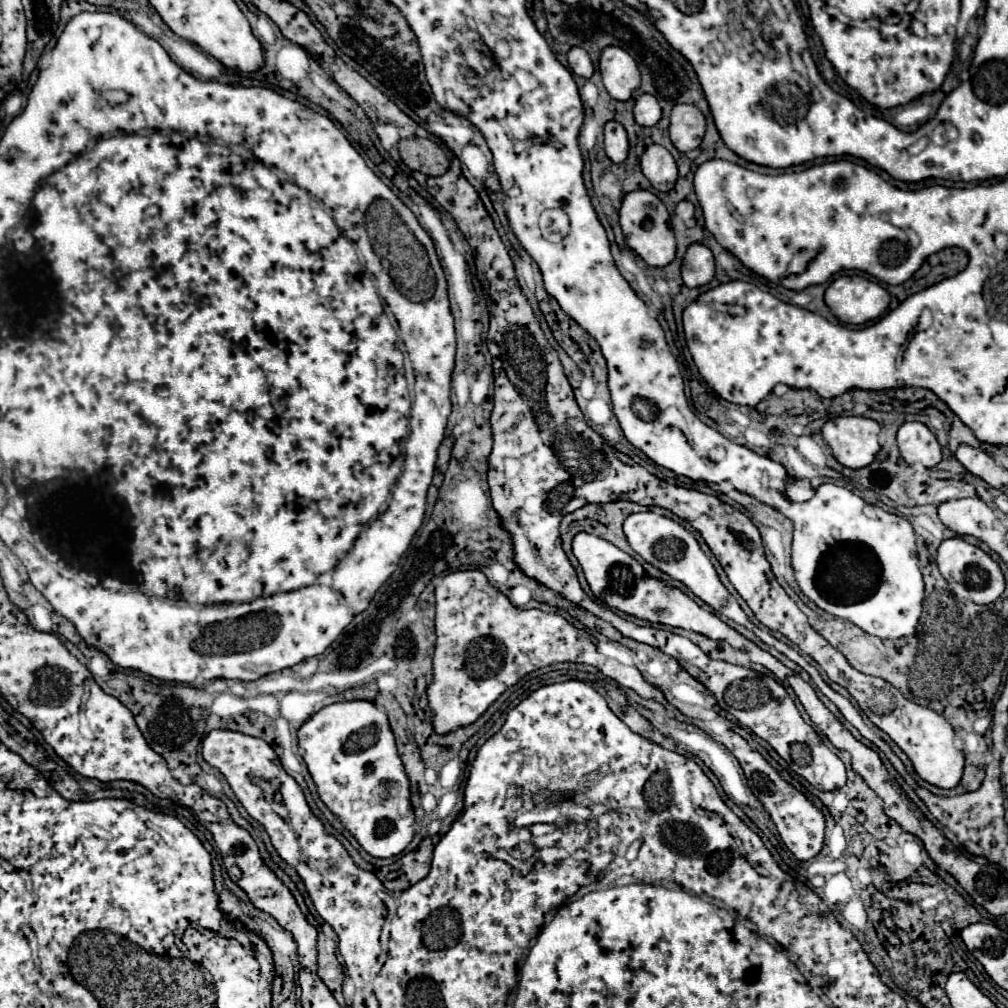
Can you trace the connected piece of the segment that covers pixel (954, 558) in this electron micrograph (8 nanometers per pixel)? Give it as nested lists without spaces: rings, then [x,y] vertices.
[[[953,537],[953,539],[947,539],[941,543],[941,547],[937,551],[937,565],[939,565],[941,575],[947,581],[955,581],[955,583],[961,583],[963,587],[967,587],[969,599],[975,601],[977,605],[989,605],[995,599],[999,599],[1001,593],[1005,591],[1005,577],[1003,577],[999,563],[993,561],[981,547],[969,545],[961,537]]]

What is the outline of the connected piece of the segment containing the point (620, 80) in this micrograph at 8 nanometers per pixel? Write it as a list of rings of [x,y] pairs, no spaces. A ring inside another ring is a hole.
[[[605,47],[599,59],[599,71],[607,93],[617,101],[629,101],[641,83],[635,59],[621,47]]]

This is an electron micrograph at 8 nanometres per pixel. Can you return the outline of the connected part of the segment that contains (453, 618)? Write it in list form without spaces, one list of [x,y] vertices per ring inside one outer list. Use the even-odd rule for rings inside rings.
[[[481,569],[473,571],[457,571],[447,577],[443,577],[437,587],[435,587],[435,597],[437,597],[437,615],[435,615],[435,631],[437,631],[437,649],[433,657],[433,683],[427,689],[429,695],[429,705],[433,711],[433,727],[437,733],[449,733],[457,727],[471,725],[473,721],[479,719],[479,715],[485,713],[485,709],[511,685],[515,685],[521,677],[527,673],[547,667],[551,663],[561,663],[561,661],[573,661],[573,663],[587,663],[603,671],[607,677],[615,679],[619,685],[629,687],[637,691],[641,697],[655,699],[665,709],[675,709],[661,689],[657,685],[651,685],[643,679],[641,671],[637,667],[627,667],[621,665],[615,659],[607,659],[597,651],[597,647],[591,641],[591,635],[583,629],[573,627],[565,617],[561,615],[549,615],[541,609],[519,609],[515,607],[507,595],[497,591],[485,577]]]

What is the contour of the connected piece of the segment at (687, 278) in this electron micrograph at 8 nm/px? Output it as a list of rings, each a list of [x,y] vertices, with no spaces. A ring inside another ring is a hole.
[[[701,243],[689,245],[685,259],[683,259],[683,283],[687,287],[701,287],[707,285],[715,275],[715,261],[709,247]]]

